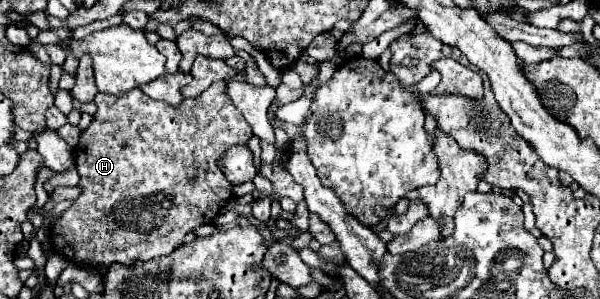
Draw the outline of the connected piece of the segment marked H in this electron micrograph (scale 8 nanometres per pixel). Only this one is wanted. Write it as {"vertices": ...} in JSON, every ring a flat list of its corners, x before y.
{"vertices":[[215,82,199,98,185,98,179,108,153,100,139,88,123,96,97,94,95,104,97,114,91,126,81,132,75,150,75,164,81,176,77,186,81,194,53,224,51,250,79,266,109,266,113,262,133,264,135,260,167,256,183,246,187,232,211,224,215,212,235,196,233,184,225,180,217,162,225,148,245,144,253,136,251,126,227,96,225,82]]}

